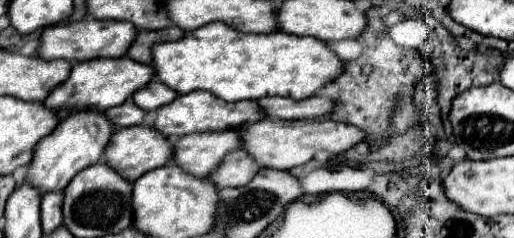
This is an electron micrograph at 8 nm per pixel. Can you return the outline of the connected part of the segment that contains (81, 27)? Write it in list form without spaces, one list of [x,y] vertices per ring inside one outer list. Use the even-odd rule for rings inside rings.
[[[84,18],[80,22],[70,24],[56,24],[48,26],[40,38],[38,56],[44,60],[68,60],[68,62],[80,62],[80,60],[92,60],[92,58],[120,58],[128,54],[128,46],[132,46],[132,38],[138,34],[138,30],[130,22],[96,22],[94,18]]]

